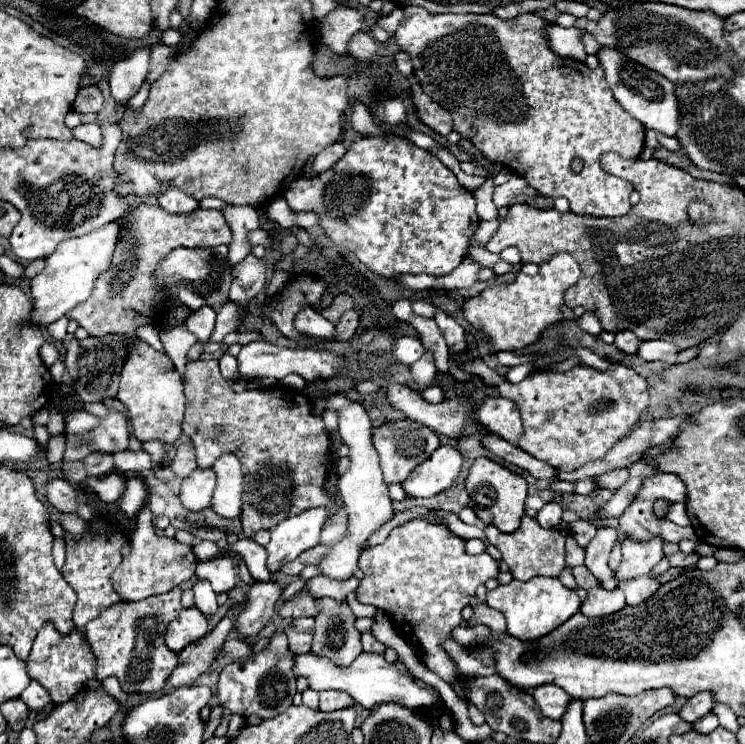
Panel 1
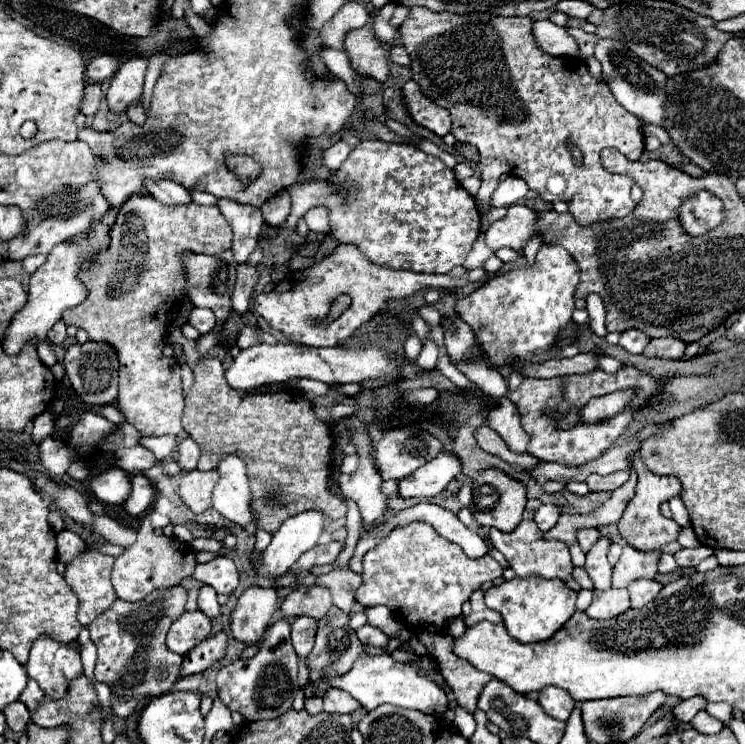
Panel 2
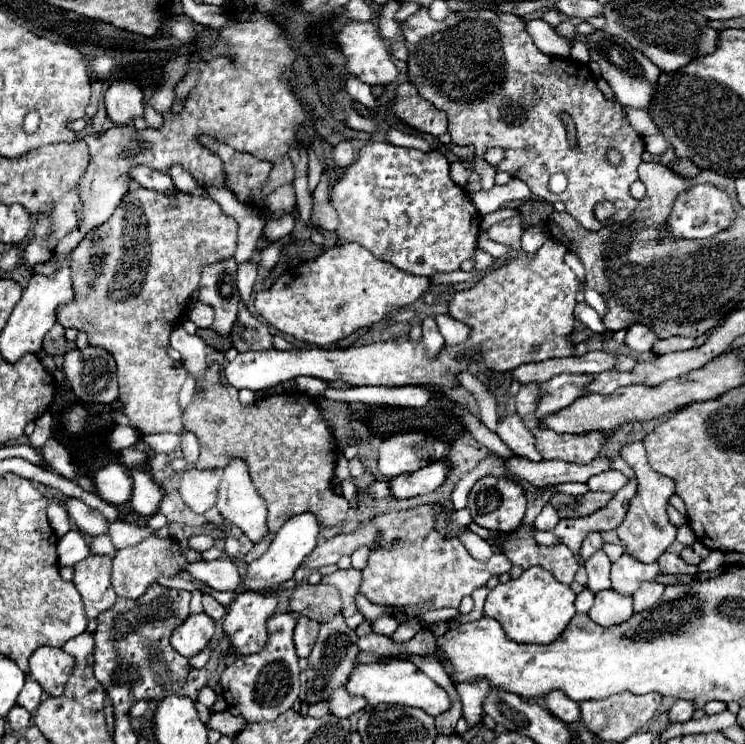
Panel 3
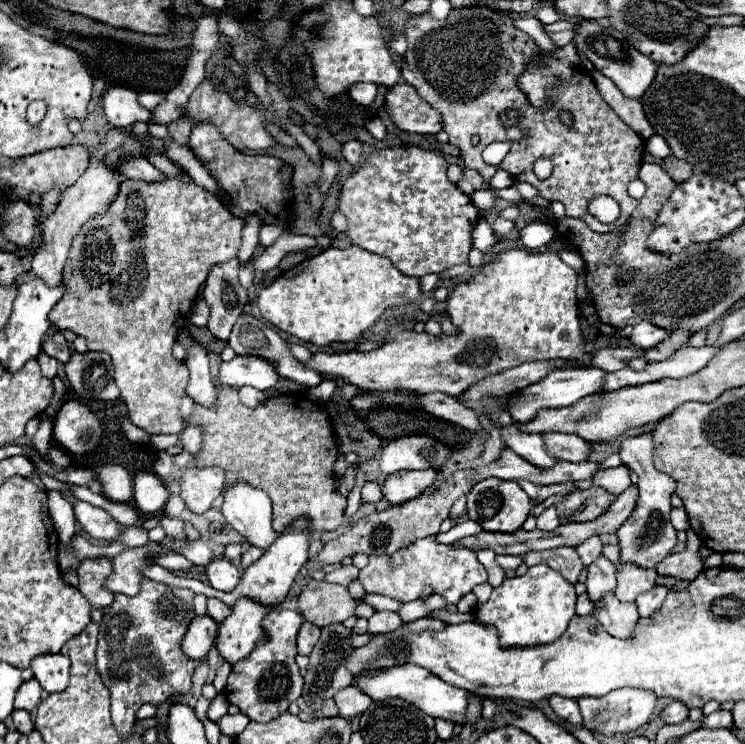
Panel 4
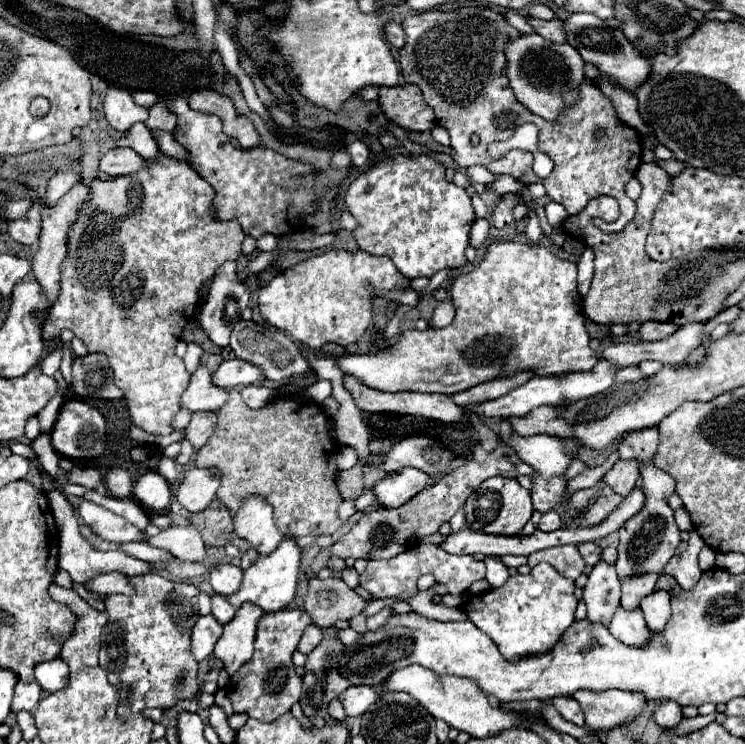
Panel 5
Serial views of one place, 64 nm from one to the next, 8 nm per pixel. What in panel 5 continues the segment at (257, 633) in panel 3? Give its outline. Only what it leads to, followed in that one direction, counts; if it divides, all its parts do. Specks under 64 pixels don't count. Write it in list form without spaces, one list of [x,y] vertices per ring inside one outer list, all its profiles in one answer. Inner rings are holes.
[[[244,602],[236,616],[224,624],[224,632],[216,642],[214,656],[224,662],[224,668],[232,676],[254,652],[254,640],[258,630],[258,620],[264,610],[252,602]]]

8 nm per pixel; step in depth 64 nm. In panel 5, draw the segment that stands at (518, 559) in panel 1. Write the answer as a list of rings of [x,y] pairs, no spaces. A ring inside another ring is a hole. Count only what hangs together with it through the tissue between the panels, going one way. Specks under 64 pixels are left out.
[[[556,546],[556,548],[546,548],[546,550],[540,550],[540,552],[534,552],[528,556],[528,566],[534,568],[536,564],[540,562],[546,562],[550,566],[554,566],[562,576],[570,578],[570,580],[576,580],[586,564],[578,552],[576,546]]]

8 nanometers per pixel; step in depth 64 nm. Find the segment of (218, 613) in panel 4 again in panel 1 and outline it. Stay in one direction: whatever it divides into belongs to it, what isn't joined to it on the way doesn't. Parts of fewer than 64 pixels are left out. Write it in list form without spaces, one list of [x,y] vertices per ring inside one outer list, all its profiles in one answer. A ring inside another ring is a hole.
[[[194,580],[192,584],[192,592],[194,592],[194,606],[202,612],[202,614],[214,614],[218,604],[216,604],[216,592],[212,590],[212,586],[204,580]]]

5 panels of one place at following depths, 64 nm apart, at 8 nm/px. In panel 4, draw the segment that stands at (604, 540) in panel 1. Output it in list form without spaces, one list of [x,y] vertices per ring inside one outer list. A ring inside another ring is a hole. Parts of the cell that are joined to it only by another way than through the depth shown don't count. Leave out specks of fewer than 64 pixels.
[[[598,556],[588,566],[588,580],[586,580],[586,592],[588,596],[598,602],[604,592],[614,592],[616,588],[616,576],[614,576],[614,564],[606,556]]]

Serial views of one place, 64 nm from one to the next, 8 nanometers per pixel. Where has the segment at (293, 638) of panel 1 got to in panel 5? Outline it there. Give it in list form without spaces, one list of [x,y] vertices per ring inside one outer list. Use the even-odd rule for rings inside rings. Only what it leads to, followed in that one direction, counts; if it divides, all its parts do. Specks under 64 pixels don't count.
[[[310,624],[310,626],[304,630],[302,638],[300,638],[298,650],[300,650],[302,654],[308,654],[308,652],[312,652],[312,650],[318,646],[318,642],[320,642],[320,640],[322,640],[322,628],[318,628],[318,626]]]

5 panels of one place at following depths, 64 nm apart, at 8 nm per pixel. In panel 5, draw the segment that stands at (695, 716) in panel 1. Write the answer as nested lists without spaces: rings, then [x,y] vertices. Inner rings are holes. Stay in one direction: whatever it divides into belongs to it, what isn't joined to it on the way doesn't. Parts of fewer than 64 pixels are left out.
[[[666,702],[666,704],[658,706],[652,716],[654,716],[656,724],[660,724],[662,728],[672,728],[672,726],[676,726],[684,718],[682,706],[676,704],[676,702]]]

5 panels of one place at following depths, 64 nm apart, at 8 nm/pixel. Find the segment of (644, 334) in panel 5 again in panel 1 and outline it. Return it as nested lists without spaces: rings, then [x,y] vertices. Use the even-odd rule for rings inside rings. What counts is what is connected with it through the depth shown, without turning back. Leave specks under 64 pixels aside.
[[[616,332],[616,340],[614,340],[614,346],[624,352],[624,354],[634,354],[636,348],[638,348],[640,340],[632,334],[632,332]]]

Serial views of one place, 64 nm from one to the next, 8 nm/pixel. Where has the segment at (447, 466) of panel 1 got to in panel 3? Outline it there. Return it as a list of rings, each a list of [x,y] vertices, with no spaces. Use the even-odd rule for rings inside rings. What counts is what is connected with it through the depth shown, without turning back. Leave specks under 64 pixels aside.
[[[444,458],[444,460],[436,460],[436,464],[428,464],[428,468],[420,468],[412,474],[396,476],[394,480],[390,480],[392,496],[394,498],[414,498],[414,496],[430,494],[444,484],[444,480],[450,474],[450,468],[452,464]]]

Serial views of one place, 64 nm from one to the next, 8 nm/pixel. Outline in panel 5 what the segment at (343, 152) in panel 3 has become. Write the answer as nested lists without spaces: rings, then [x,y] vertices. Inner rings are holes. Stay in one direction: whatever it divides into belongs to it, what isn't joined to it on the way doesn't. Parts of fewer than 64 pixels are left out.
[[[356,140],[356,142],[348,144],[346,150],[348,150],[348,154],[350,154],[350,158],[352,158],[352,164],[354,164],[356,168],[362,168],[362,166],[368,164],[368,154],[370,154],[370,152],[368,152],[368,146],[366,146],[364,142]]]

